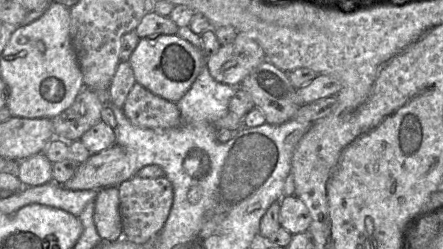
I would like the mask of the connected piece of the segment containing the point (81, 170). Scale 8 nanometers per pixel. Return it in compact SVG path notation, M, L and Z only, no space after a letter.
M114 144L79 164L74 176L60 184L69 190L99 190L105 187L118 186L119 175L126 167L124 150Z

